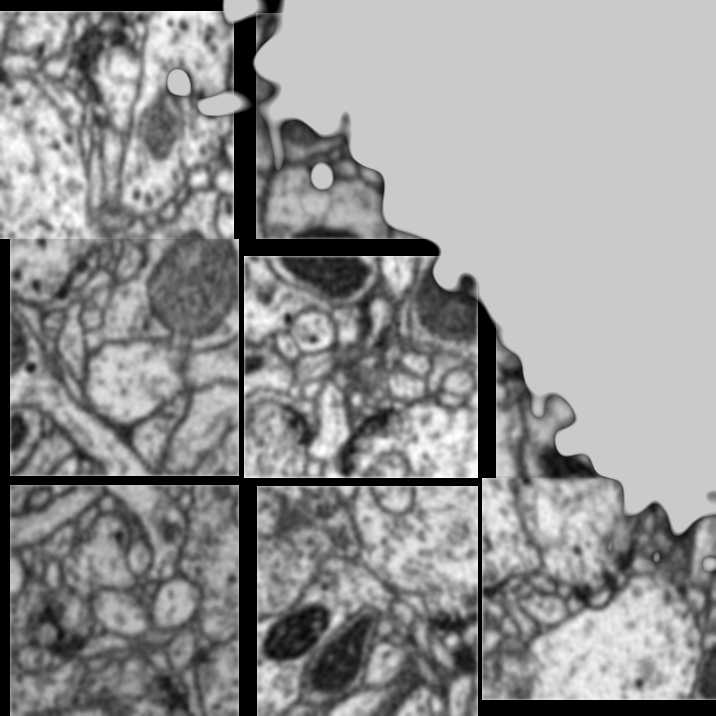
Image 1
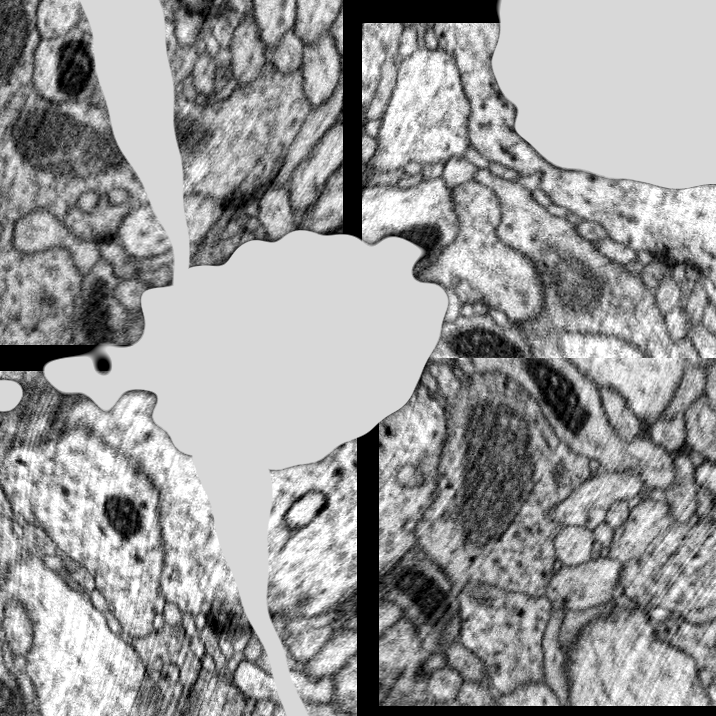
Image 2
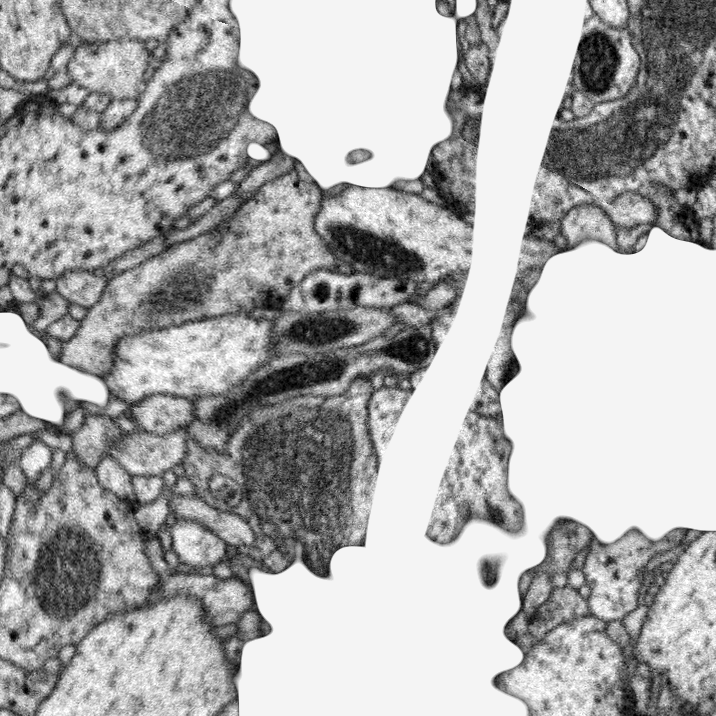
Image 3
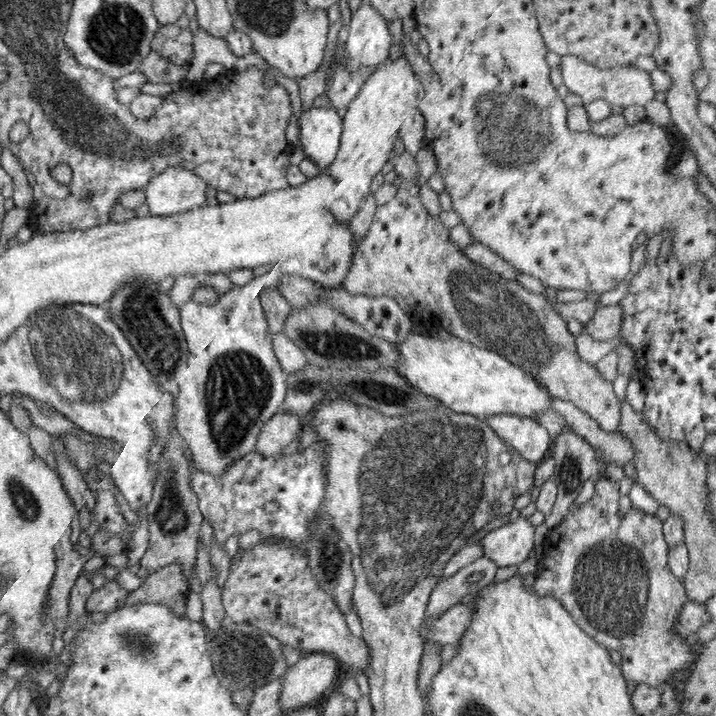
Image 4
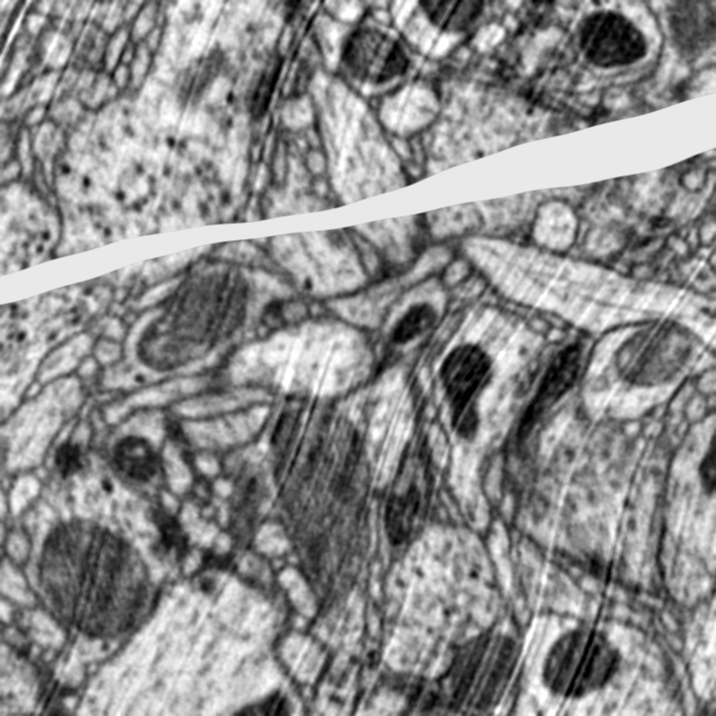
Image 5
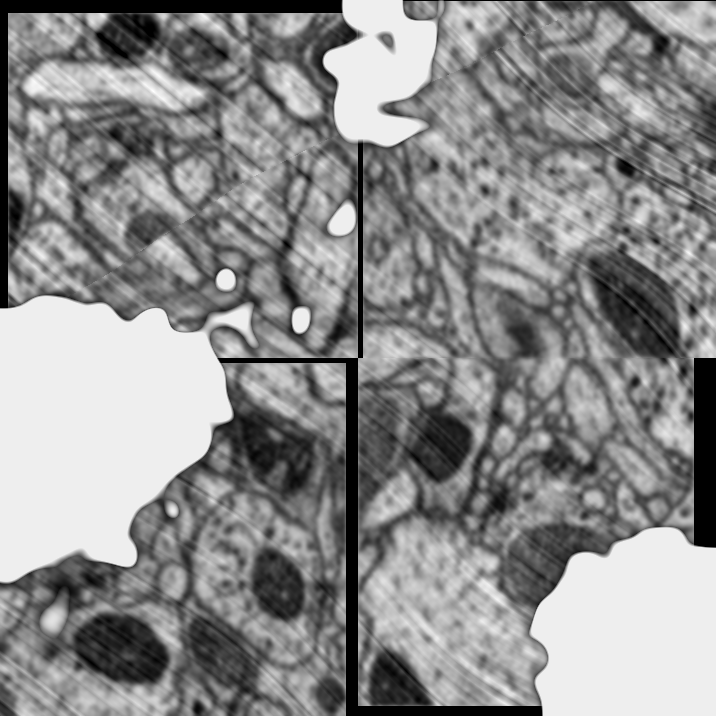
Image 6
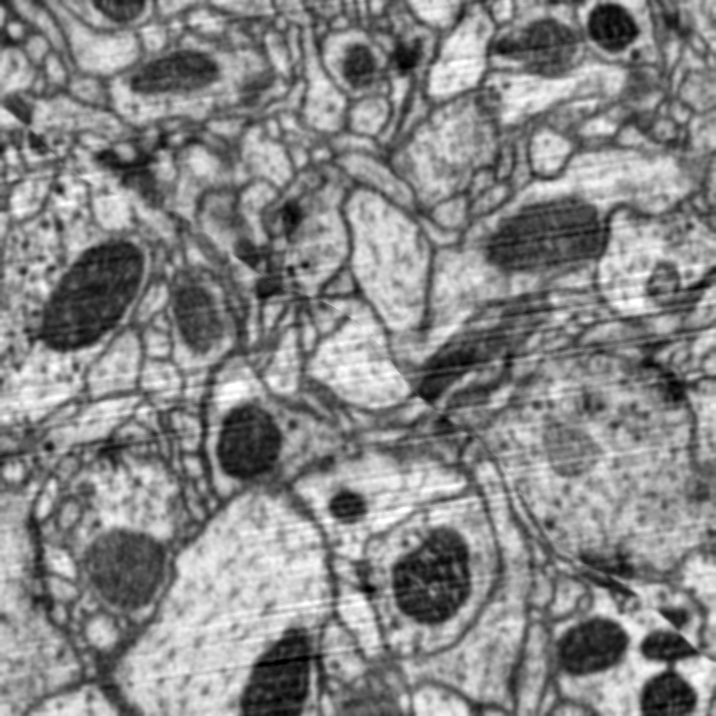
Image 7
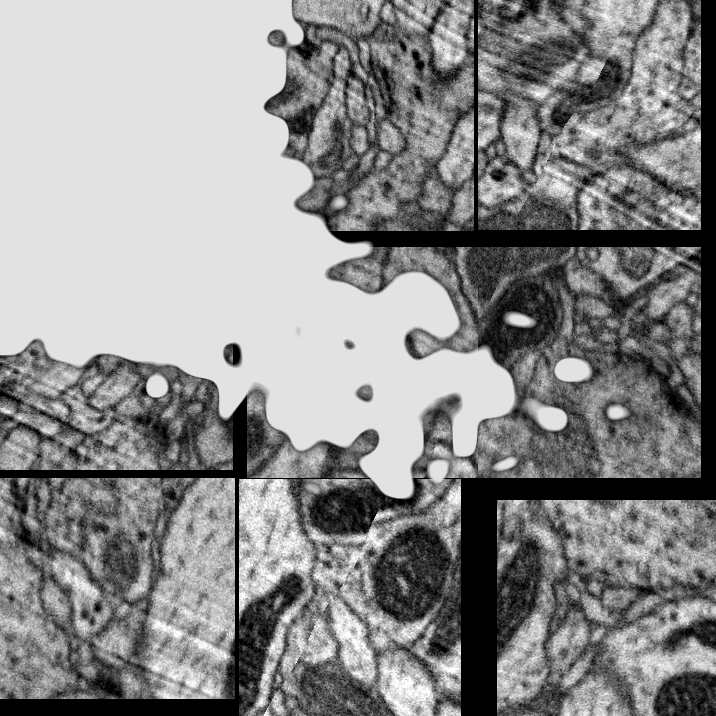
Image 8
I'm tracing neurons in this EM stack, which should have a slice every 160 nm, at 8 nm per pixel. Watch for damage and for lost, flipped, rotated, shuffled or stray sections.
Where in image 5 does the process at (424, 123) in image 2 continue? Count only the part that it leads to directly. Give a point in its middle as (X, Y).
(368, 179)

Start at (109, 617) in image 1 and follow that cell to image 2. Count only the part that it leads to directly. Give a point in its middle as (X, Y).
(582, 586)

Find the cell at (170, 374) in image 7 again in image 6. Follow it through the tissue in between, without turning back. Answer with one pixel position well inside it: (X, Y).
(545, 380)

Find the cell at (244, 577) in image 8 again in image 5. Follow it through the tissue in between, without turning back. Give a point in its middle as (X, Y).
(195, 707)

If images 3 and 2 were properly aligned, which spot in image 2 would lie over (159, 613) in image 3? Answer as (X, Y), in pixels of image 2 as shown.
(592, 591)

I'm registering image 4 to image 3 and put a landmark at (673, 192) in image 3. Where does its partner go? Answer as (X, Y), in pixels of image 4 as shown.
(40, 180)

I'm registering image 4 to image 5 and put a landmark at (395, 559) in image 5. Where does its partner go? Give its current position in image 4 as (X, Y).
(326, 551)

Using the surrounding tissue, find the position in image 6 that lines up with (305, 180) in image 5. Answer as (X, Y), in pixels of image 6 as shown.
(387, 207)

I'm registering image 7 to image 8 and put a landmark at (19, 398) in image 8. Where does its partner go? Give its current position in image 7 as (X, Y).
(31, 408)

